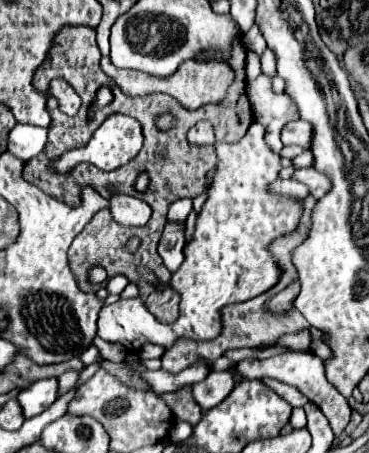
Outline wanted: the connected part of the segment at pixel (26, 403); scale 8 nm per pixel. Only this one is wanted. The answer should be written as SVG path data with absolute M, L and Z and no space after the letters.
M55 377L41 379L41 381L33 383L25 391L21 391L17 399L19 399L19 405L21 405L21 411L23 411L25 419L31 419L31 417L39 415L41 411L45 411L57 399Z

